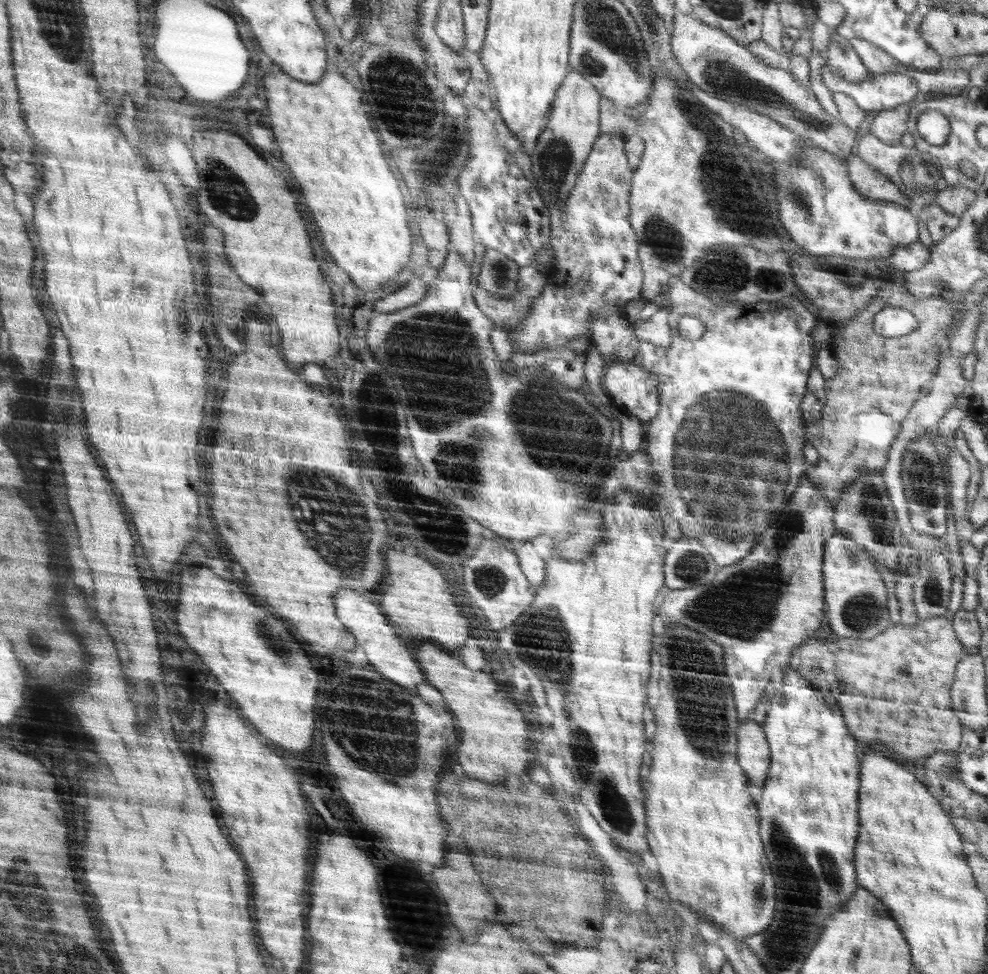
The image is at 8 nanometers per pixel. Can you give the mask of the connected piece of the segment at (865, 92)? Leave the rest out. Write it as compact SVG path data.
M825 64L822 66L822 82L825 86L832 92L832 94L844 94L844 96L850 96L854 100L854 104L858 108L862 108L866 112L866 116L862 120L856 120L856 128L848 126L848 128L856 132L856 143L862 140L862 136L866 134L872 134L870 132L870 119L874 120L874 116L878 112L884 112L884 110L892 110L896 106L906 106L906 104L912 104L913 101L916 101L917 98L922 97L917 87L917 82L910 75L904 73L882 73L882 74L868 74L866 79L860 82L850 82L842 75L838 75L836 70L832 69L830 65Z

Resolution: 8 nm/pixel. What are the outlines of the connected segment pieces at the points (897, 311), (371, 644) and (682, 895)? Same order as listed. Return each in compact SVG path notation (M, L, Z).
M891 306L876 313L874 330L884 338L909 335L918 326L918 319L902 307Z
M344 592L340 594L340 598L336 598L336 602L340 602L340 618L344 618L344 626L348 626L348 630L352 630L356 638L360 638L360 648L366 652L370 664L386 678L392 678L392 682L416 692L416 686L424 682L424 672L420 670L408 648L400 642L396 628L386 620L378 606L356 592Z
M674 623L674 625L664 627L664 631L660 633L660 650L658 650L658 654L666 654L664 662L660 662L662 670L660 670L660 680L658 680L662 696L660 696L660 704L656 704L656 708L654 708L656 736L652 738L654 750L653 754L650 755L649 766L646 767L644 779L644 798L647 799L647 840L652 842L649 850L656 857L658 863L657 873L664 880L664 886L672 901L680 902L680 904L694 909L694 913L700 913L704 919L722 925L726 929L726 933L730 931L734 937L744 939L768 929L768 926L772 924L774 912L776 912L776 892L774 892L776 885L772 876L771 862L767 858L766 850L762 850L763 842L760 842L760 834L758 834L756 804L754 804L754 798L750 796L750 792L746 788L745 770L739 765L739 715L738 710L736 710L734 693L730 688L731 682L728 680L726 670L724 670L726 668L726 665L724 665L724 648L720 646L720 643L713 642L710 638L703 636L702 633L692 630L690 627L682 625L682 623Z

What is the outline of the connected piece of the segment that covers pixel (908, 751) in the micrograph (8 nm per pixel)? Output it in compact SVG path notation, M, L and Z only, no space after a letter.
M946 617L919 619L912 627L896 623L868 640L839 638L837 643L820 642L817 636L804 640L792 649L790 667L800 671L816 689L834 697L843 711L848 733L865 746L886 748L903 760L924 760L936 751L956 751L963 738L963 726L951 704L951 686L956 665L964 658L962 643L956 637L953 624Z

